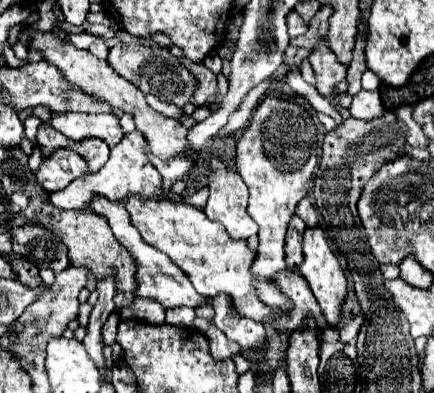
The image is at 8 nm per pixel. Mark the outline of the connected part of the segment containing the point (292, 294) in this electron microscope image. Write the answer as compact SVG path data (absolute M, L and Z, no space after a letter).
M135 196L125 200L125 208L131 214L131 224L139 230L143 242L167 254L191 278L199 294L213 298L219 292L225 292L233 298L233 304L239 310L239 314L263 322L267 328L279 326L279 328L297 330L307 316L313 316L321 328L325 326L323 314L319 310L319 304L315 302L315 296L311 294L311 288L297 272L277 274L277 286L293 300L293 310L289 314L279 314L279 312L273 314L273 308L265 306L259 300L251 284L251 276L253 276L251 264L255 260L255 252L249 250L245 240L233 240L227 234L227 230L223 230L223 226L211 222L199 208L185 202L175 204L169 200L141 200Z

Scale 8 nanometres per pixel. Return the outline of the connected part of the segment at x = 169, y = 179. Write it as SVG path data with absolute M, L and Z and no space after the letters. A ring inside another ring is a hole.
M147 150L147 158L149 158L149 162L157 168L157 172L163 176L163 188L165 190L169 190L171 188L171 184L175 182L175 180L183 180L185 178L185 174L191 170L191 160L175 160L175 162L163 162L163 160L157 160L149 150Z

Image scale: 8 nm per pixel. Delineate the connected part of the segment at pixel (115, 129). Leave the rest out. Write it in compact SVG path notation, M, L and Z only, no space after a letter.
M53 112L49 126L63 132L67 138L75 142L83 140L85 136L97 136L105 140L109 146L115 146L115 134L123 134L115 114L81 114L81 112L59 114L59 112Z

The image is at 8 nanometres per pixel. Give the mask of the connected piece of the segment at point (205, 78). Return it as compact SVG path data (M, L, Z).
M186 57L179 59L199 81L192 99L198 105L208 101L208 98L218 94L217 77L203 63L194 63Z

